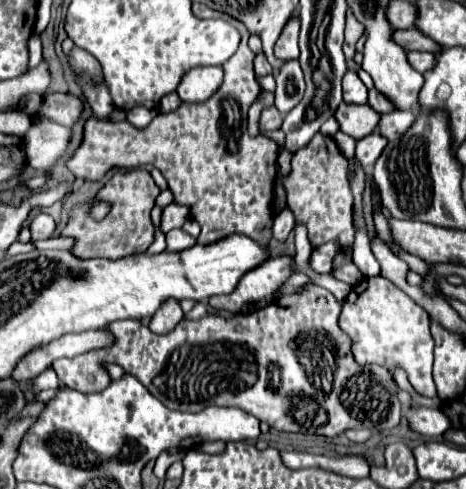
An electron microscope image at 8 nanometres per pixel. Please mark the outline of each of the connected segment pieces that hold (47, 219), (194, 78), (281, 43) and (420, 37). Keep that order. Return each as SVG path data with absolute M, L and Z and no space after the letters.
M49 214L35 216L29 228L31 228L33 240L47 240L47 238L51 238L55 234L55 222L53 222L53 218Z
M221 66L193 68L181 80L177 94L183 102L205 102L207 98L211 98L219 90L221 82L223 82L223 68Z
M291 16L275 44L275 56L283 60L295 60L299 56L299 16Z
M417 28L395 30L393 38L405 50L419 50L419 52L431 52L431 54L439 54L441 52L441 46L435 40L431 40L429 36L425 36L423 32L419 32Z

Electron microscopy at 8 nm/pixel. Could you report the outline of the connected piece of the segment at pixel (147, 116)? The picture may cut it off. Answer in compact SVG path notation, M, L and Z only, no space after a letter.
M133 108L127 112L127 120L133 124L133 126L145 126L149 124L149 120L155 116L153 110L147 110L147 108Z

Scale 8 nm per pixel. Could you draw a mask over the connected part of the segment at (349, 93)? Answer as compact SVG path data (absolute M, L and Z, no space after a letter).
M355 70L343 76L343 102L347 104L367 104L367 86L361 82Z

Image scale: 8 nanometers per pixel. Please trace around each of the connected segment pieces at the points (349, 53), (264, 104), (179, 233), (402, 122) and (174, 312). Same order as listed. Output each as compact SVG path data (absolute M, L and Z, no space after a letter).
M347 10L347 26L344 31L343 52L346 59L353 59L355 56L355 44L363 36L363 24L357 22L351 10Z
M261 90L261 94L257 96L257 100L251 104L251 110L249 110L249 134L251 136L257 136L259 134L259 116L265 108L271 108L273 106L273 92L267 92L267 90Z
M181 228L167 232L167 252L181 252L181 250L191 248L193 244L195 244L195 238L191 238Z
M395 110L395 112L389 112L389 114L381 116L379 132L387 140L397 140L399 136L403 136L403 132L407 132L407 128L411 128L413 122L415 122L415 114L413 112Z
M167 300L163 304L163 308L159 308L159 312L155 312L155 316L151 318L149 328L155 334L165 334L165 332L173 330L179 324L181 318L183 318L183 312L181 312L179 302L177 300Z

